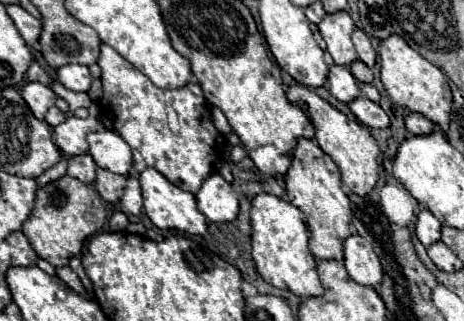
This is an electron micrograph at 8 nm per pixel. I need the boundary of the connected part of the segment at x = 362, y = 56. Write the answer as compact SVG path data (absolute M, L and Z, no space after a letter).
M355 28L355 30L353 30L353 44L355 44L355 48L357 48L359 60L363 60L369 68L373 68L373 66L375 66L375 60L377 60L377 52L375 52L375 48L371 46L369 36L367 36L363 30Z

